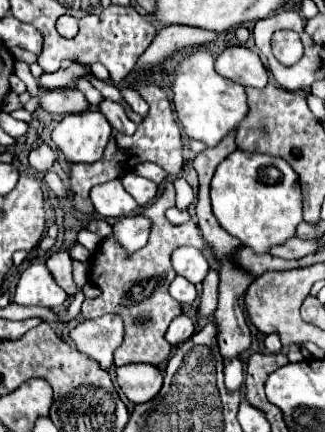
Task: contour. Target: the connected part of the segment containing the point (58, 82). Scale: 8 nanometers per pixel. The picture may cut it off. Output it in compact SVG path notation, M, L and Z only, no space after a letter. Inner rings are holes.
M73 63L69 69L59 69L55 73L43 73L39 77L39 85L43 89L65 89L69 87L77 77L83 77L83 75L89 75L89 67L87 65L79 65L79 63Z

